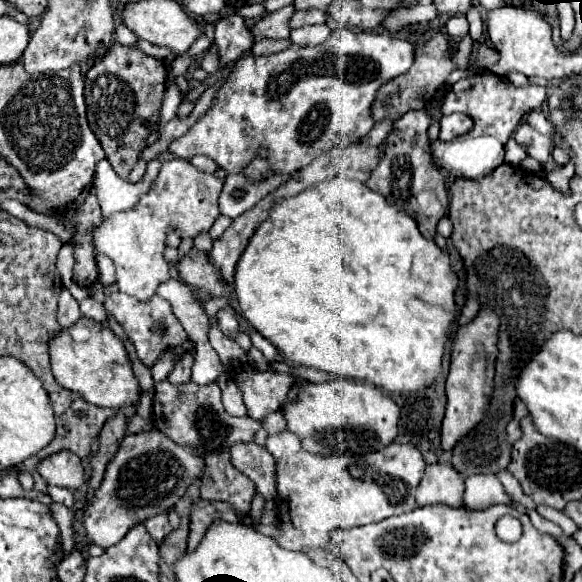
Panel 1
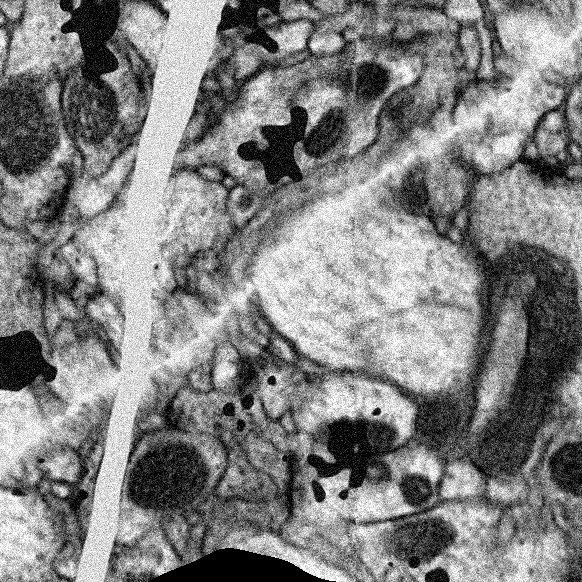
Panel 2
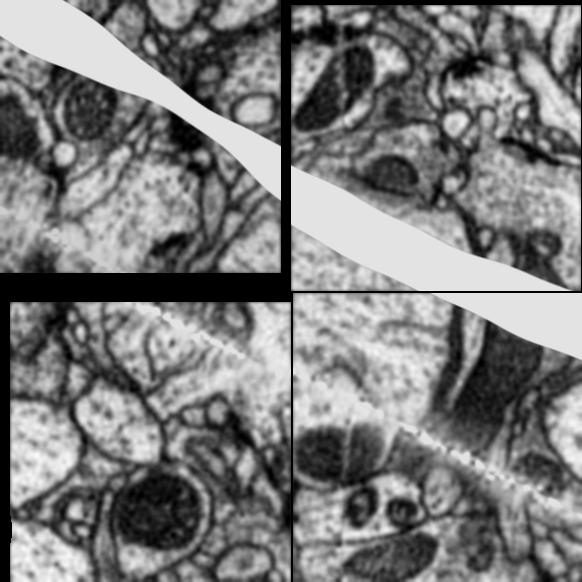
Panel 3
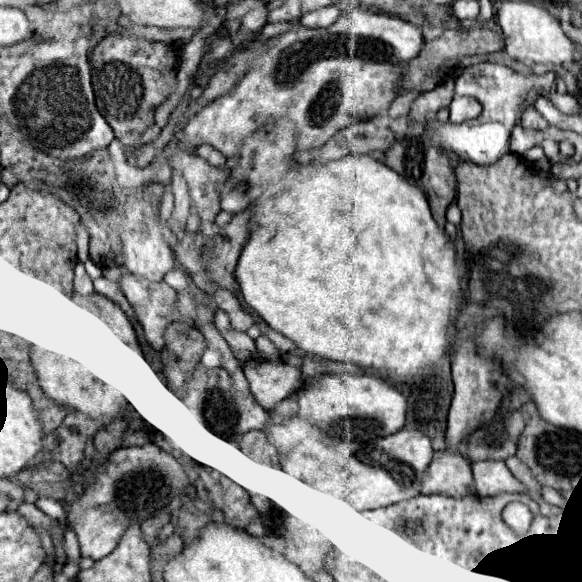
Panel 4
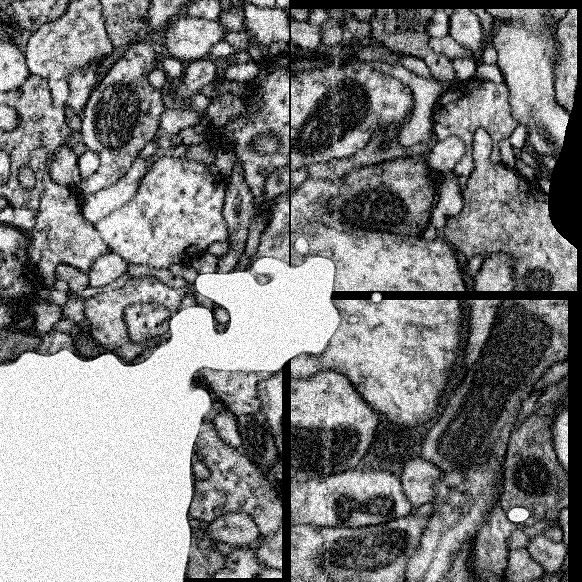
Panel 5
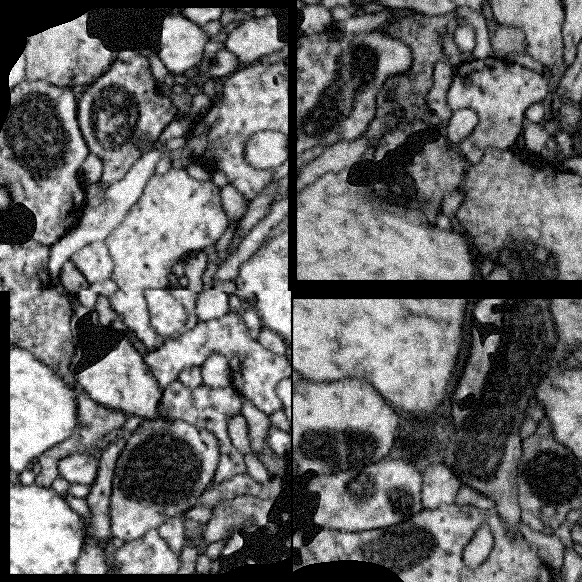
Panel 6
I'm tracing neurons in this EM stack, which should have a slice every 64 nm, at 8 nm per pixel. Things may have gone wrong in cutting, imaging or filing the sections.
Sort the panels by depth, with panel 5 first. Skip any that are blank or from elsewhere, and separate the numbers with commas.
5, 3, 6, 2, 1, 4

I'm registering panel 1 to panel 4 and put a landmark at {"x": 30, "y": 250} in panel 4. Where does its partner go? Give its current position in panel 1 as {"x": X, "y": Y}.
{"x": 12, "y": 280}

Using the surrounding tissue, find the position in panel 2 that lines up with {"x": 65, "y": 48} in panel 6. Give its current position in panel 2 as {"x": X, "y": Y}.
{"x": 47, "y": 42}

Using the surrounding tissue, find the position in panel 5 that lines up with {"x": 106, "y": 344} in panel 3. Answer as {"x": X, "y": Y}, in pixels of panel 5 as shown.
{"x": 87, "y": 309}

